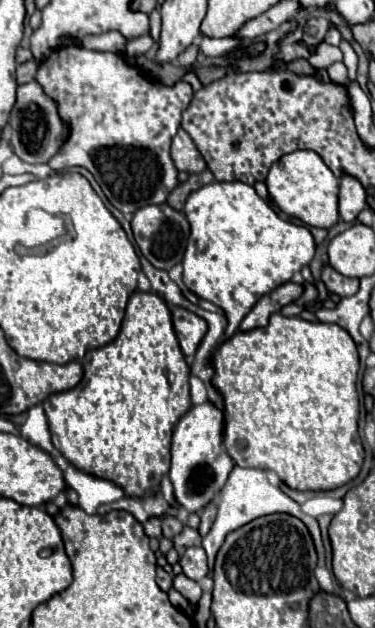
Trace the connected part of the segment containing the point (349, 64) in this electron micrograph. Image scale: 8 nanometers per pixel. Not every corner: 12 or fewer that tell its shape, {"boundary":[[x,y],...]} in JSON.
{"boundary":[[342,40],[340,49],[350,82],[356,79],[358,57],[352,46]]}

